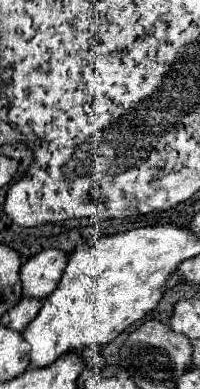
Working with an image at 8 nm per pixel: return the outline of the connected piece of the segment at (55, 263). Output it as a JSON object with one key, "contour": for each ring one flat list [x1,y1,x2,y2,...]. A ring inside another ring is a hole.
{"contour":[[46,249,20,267,22,295,34,299,46,299,58,285,66,267,66,255,58,249]]}

